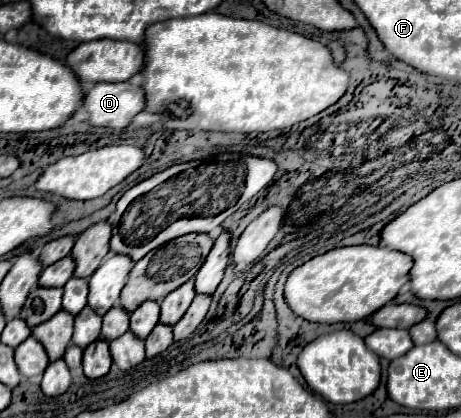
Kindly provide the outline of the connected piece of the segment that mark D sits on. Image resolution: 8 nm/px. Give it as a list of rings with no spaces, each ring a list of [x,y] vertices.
[[[131,81],[97,83],[83,95],[83,109],[89,113],[87,123],[113,129],[127,127],[143,103],[143,89]]]

